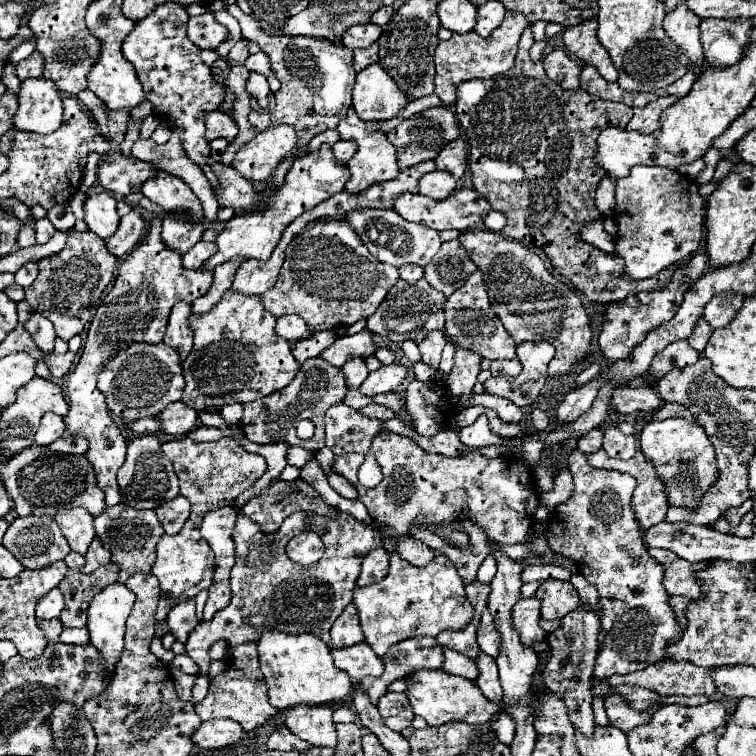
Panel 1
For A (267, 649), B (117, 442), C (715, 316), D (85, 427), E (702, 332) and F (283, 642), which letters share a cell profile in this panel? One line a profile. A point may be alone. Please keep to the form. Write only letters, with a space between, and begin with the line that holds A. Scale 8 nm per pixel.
A F
B D
C
E

